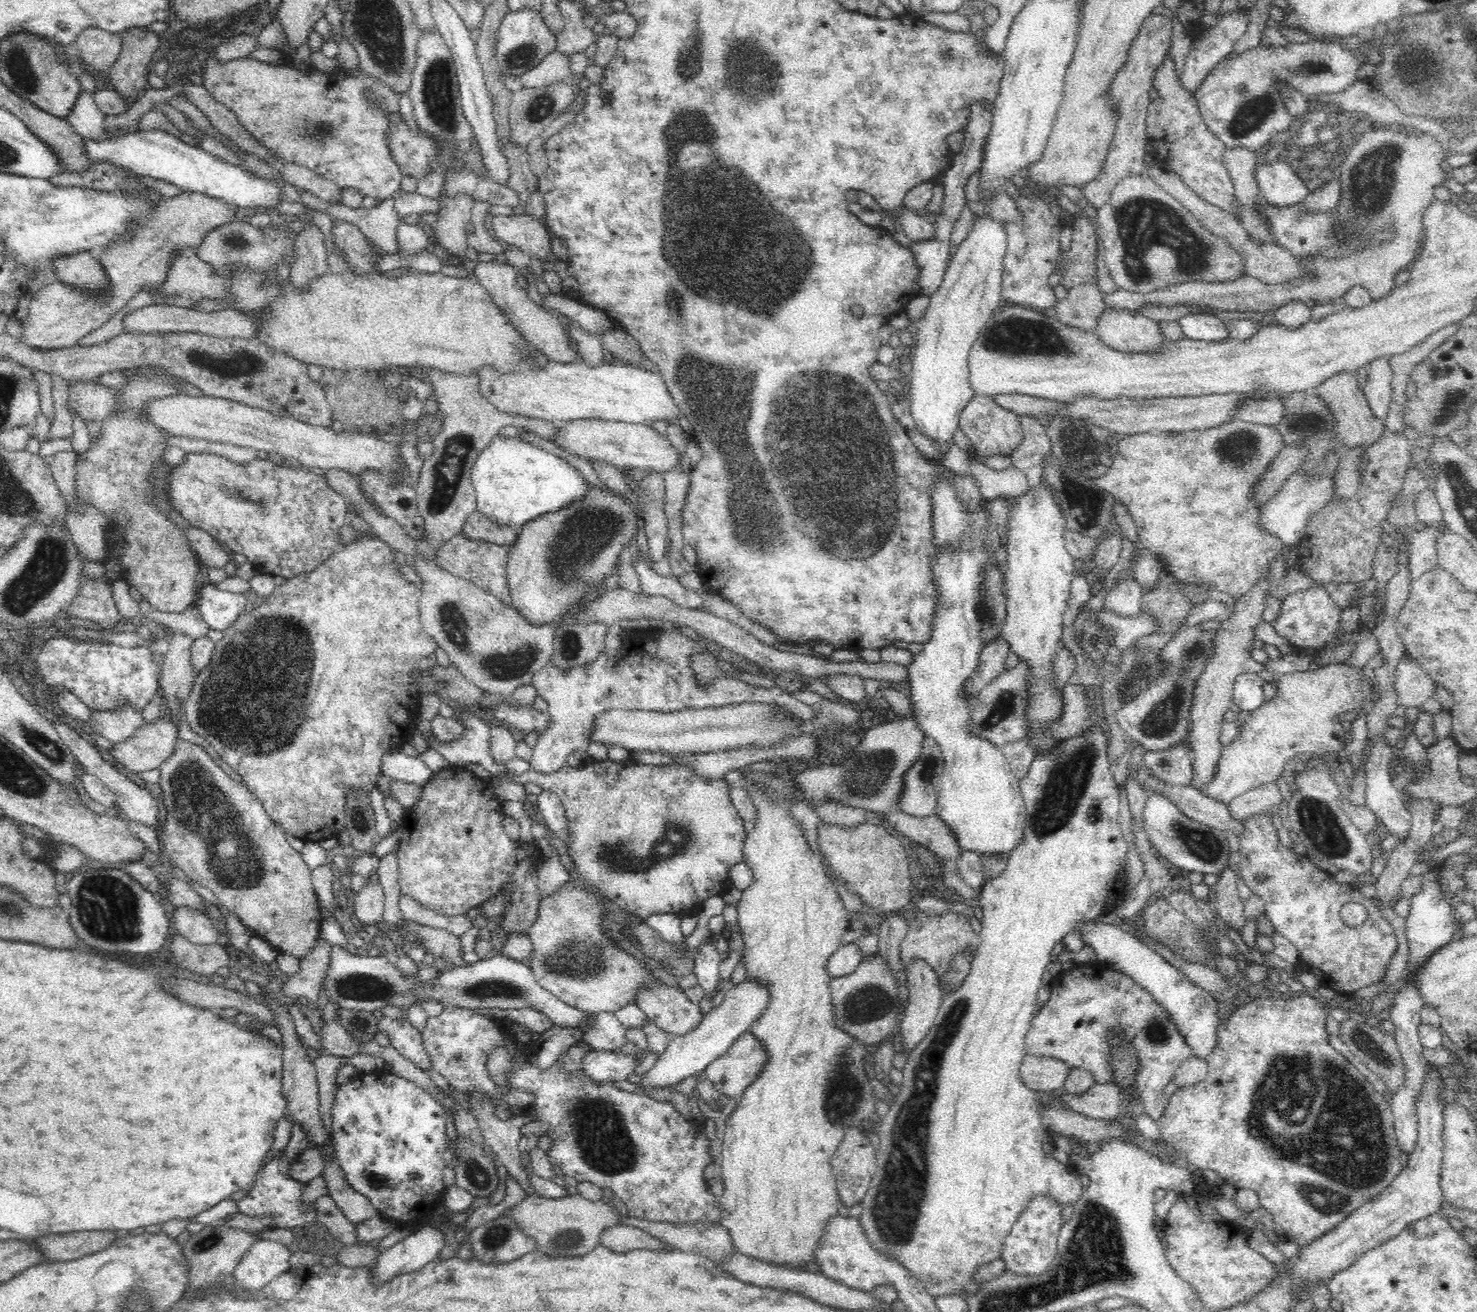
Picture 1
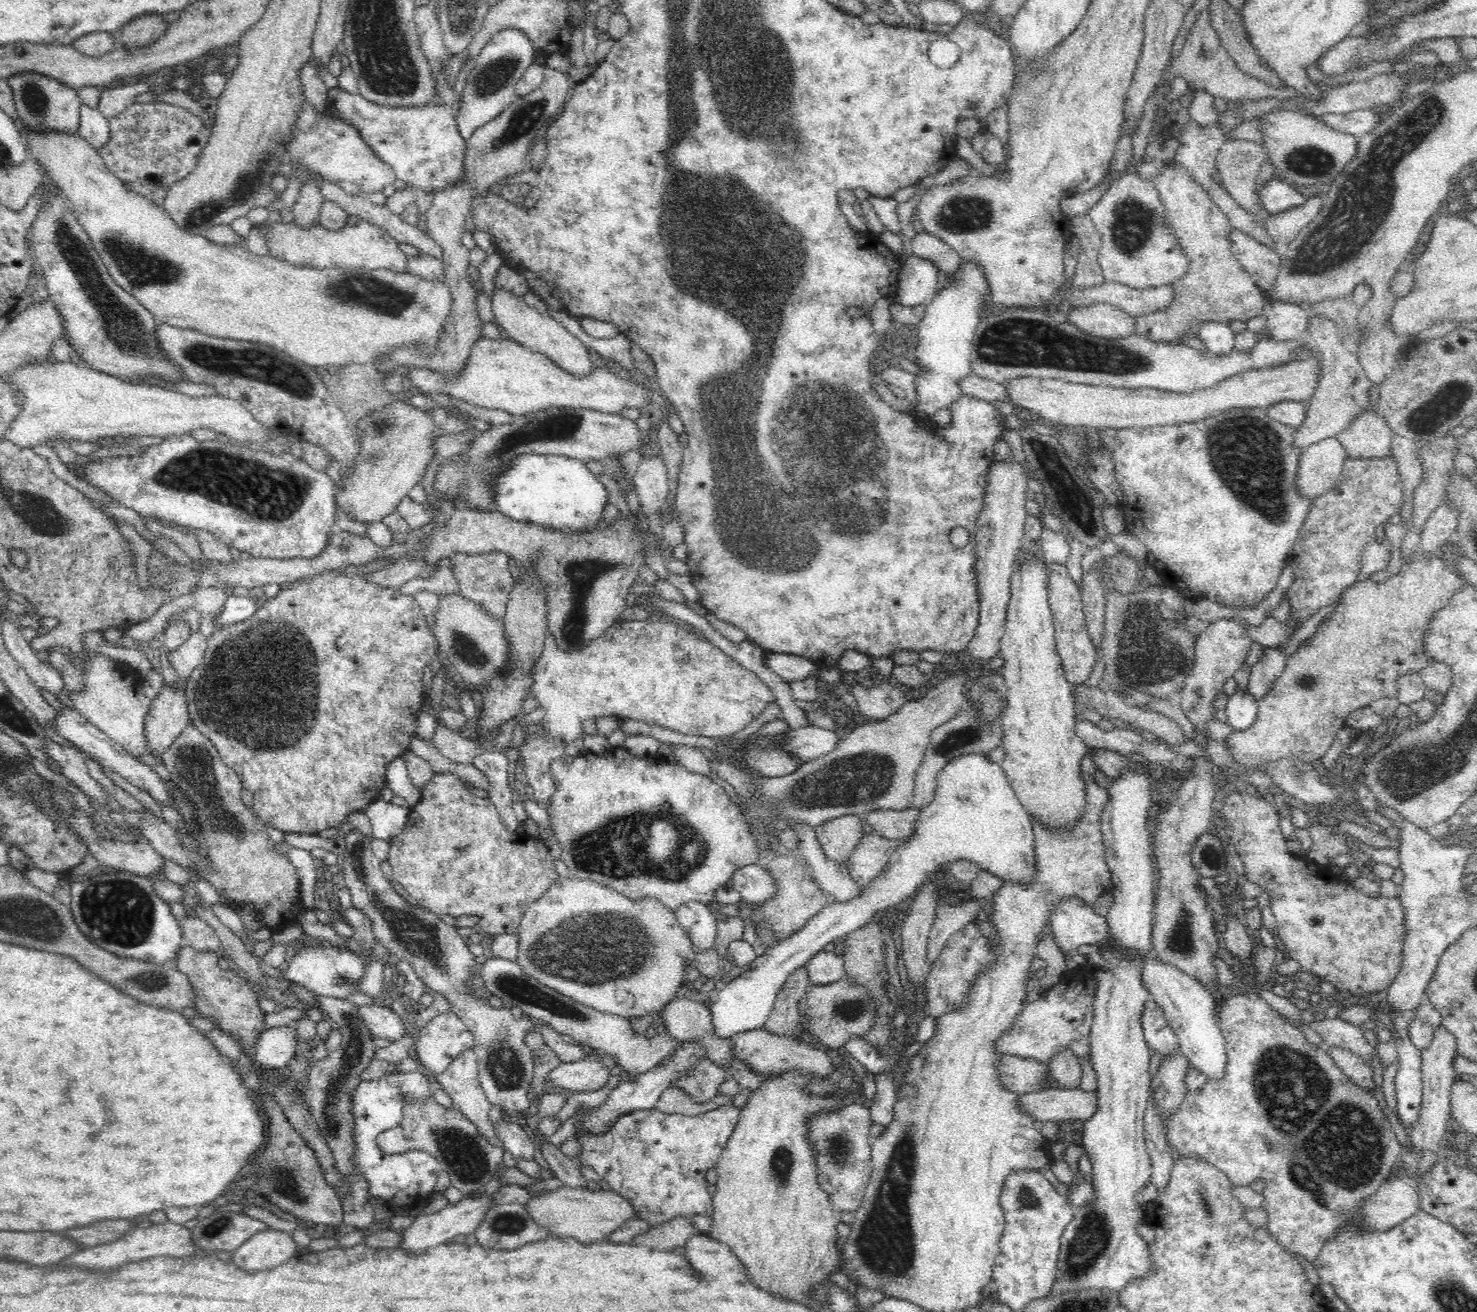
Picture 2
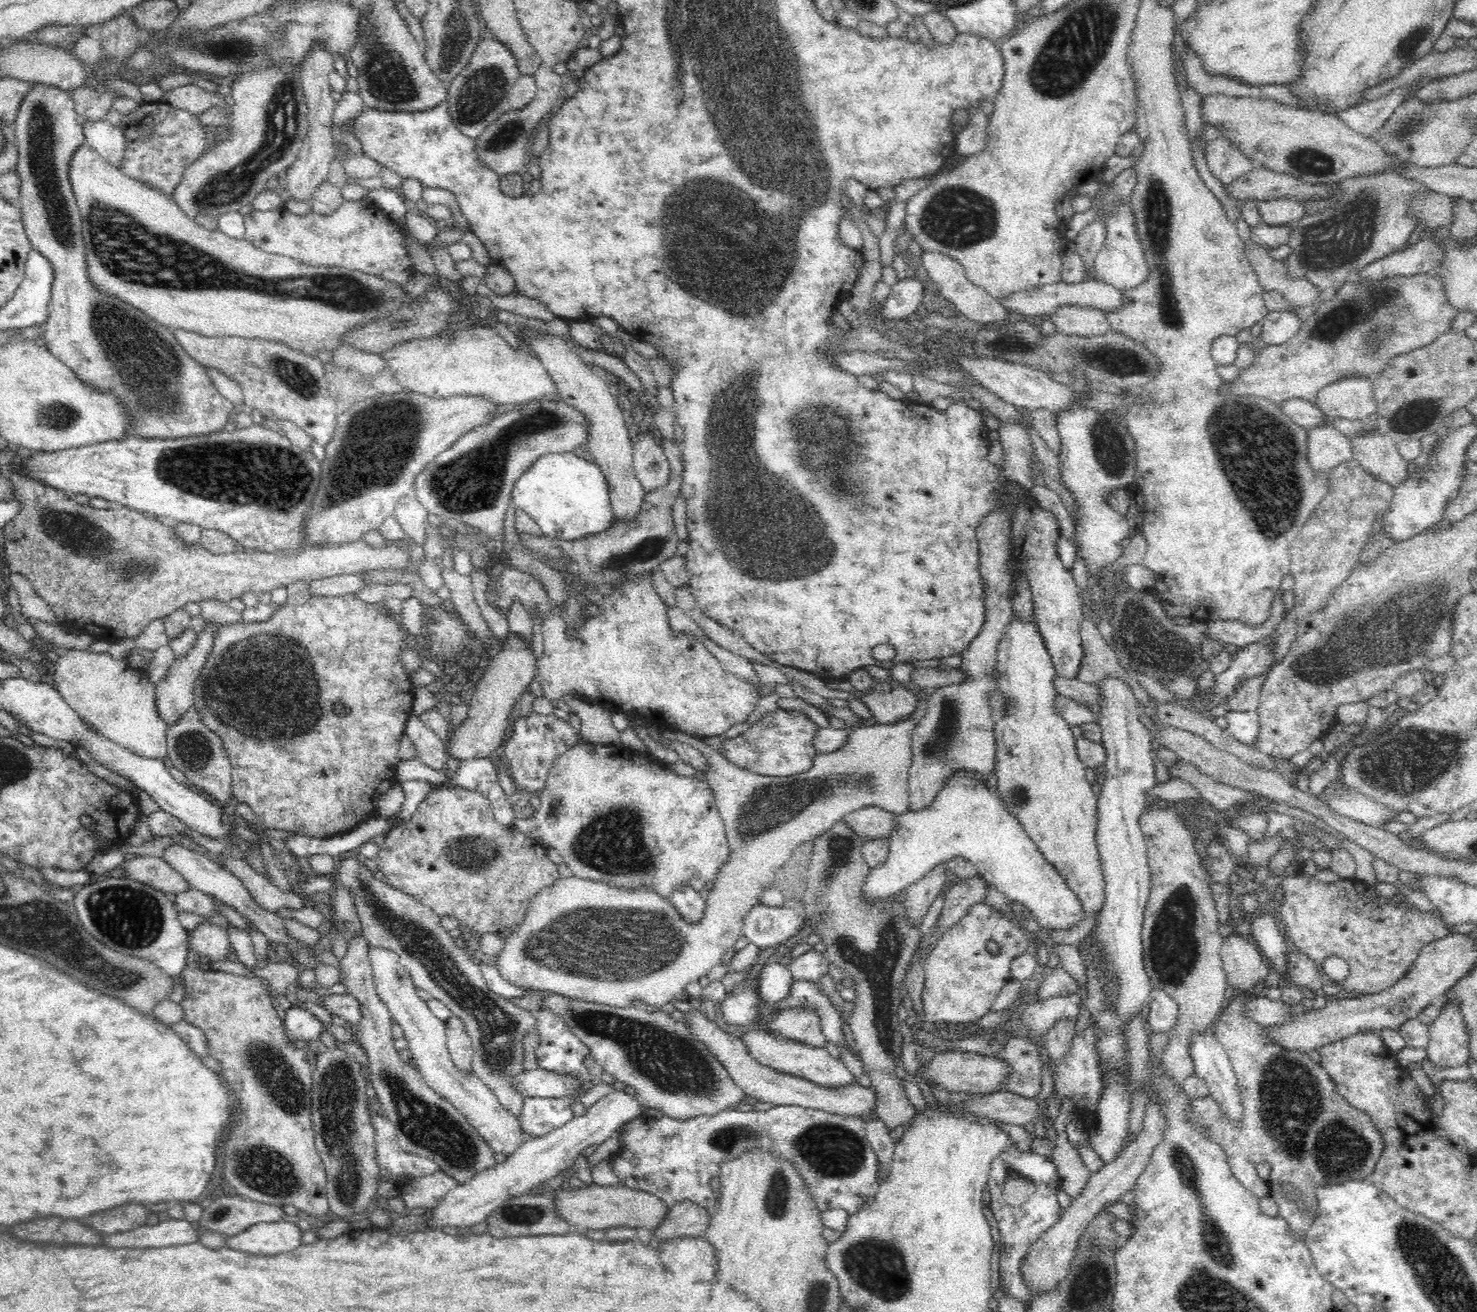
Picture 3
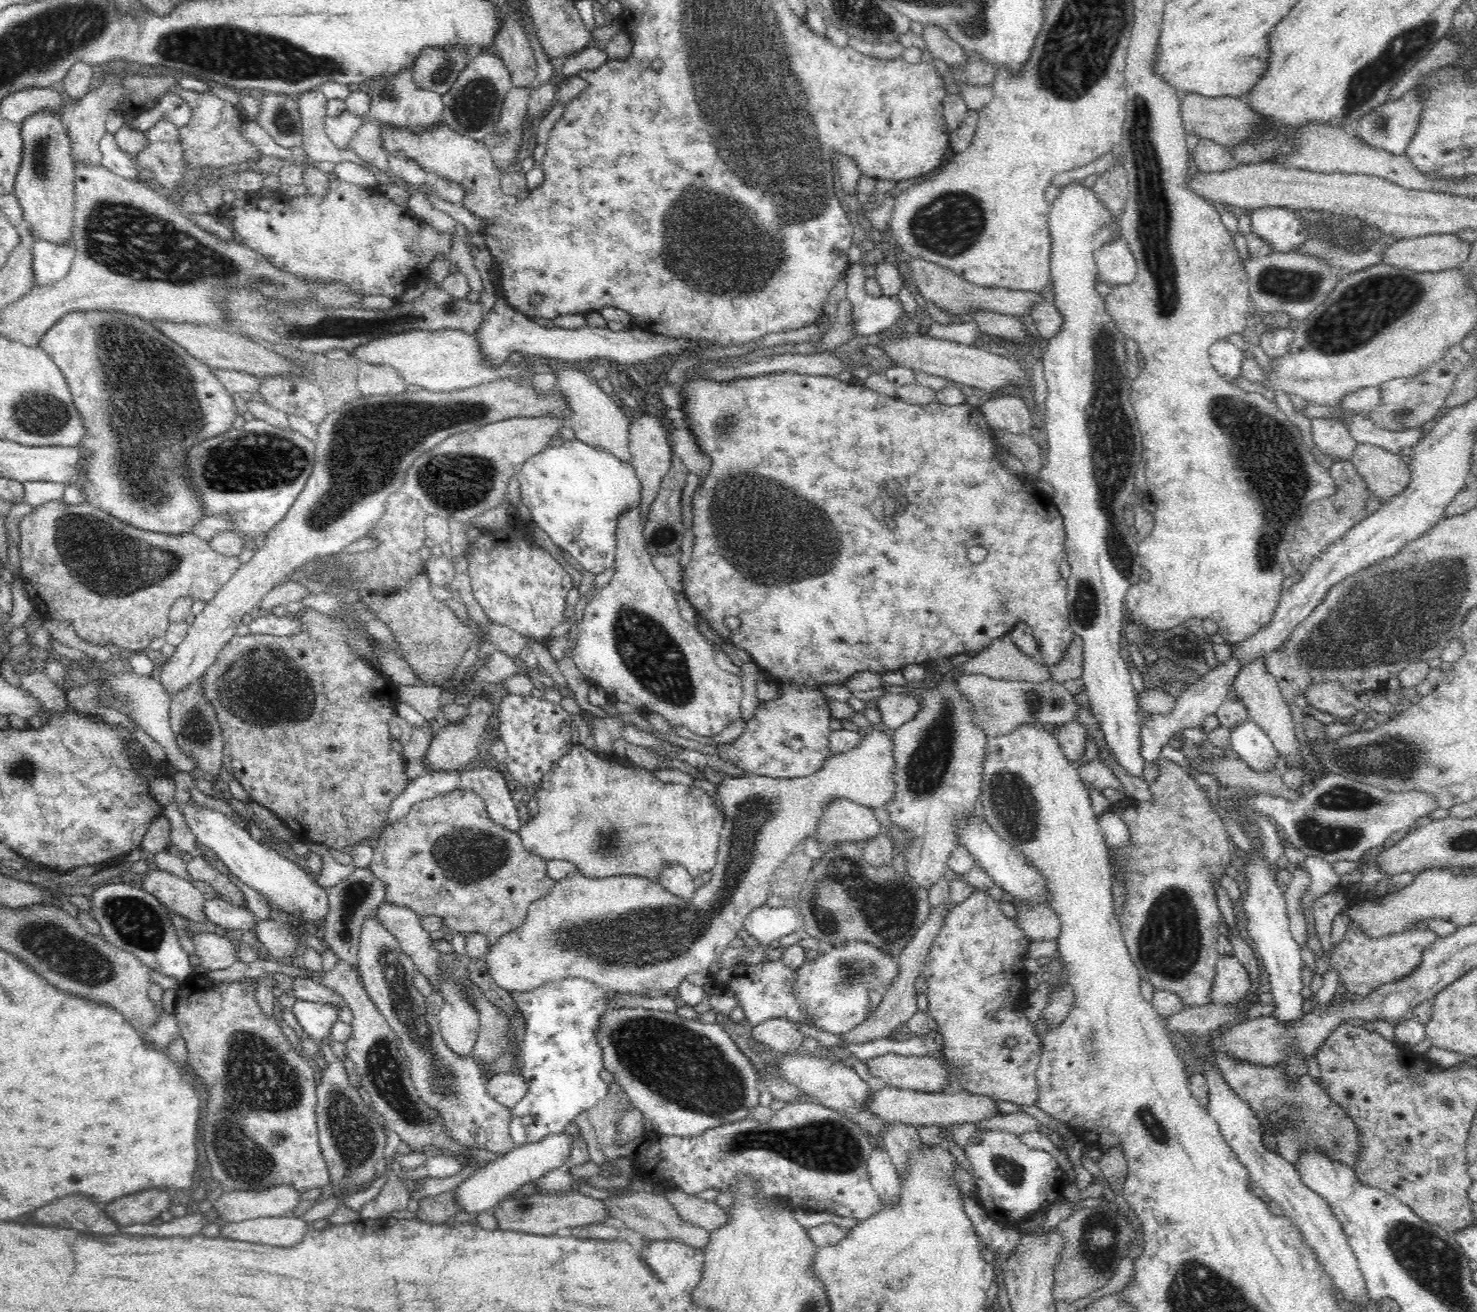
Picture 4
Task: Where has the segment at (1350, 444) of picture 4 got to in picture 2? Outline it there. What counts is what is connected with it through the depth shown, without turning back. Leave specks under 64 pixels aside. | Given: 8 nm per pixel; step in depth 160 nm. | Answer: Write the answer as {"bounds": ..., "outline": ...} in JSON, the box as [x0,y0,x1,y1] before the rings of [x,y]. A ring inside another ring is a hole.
{"bounds":[1295,437,1348,498],"outline":[[[1329,437],[1302,449],[1295,476],[1300,496],[1318,498],[1332,490],[1343,469],[1348,454],[1336,437]]]}

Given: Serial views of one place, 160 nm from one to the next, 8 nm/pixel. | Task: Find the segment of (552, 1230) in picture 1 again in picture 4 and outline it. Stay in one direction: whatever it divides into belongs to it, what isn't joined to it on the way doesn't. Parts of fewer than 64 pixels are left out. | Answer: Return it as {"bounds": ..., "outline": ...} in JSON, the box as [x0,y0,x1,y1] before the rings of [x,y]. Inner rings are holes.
{"bounds":[603,1179,709,1249],"outline":[[[633,1179],[620,1196],[610,1196],[603,1203],[610,1217],[624,1221],[625,1226],[653,1240],[678,1239],[700,1249],[708,1242],[709,1231],[682,1220],[665,1195],[654,1192],[654,1184],[651,1182]]]}

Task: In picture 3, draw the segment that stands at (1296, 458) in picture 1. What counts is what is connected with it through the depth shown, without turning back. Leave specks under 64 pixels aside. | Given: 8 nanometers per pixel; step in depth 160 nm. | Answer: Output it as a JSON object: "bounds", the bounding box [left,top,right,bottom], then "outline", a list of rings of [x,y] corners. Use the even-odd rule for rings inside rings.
{"bounds":[1314,376,1377,422],"outline":[[[1350,376],[1328,384],[1317,392],[1314,403],[1329,422],[1336,418],[1372,420],[1377,412],[1372,380],[1364,376]]]}

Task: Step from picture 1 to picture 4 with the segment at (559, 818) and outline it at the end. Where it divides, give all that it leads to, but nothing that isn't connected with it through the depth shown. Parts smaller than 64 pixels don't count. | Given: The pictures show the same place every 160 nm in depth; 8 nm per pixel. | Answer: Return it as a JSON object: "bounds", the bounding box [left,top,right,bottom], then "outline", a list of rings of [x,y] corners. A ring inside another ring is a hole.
{"bounds":[498,693,580,791],"outline":[[[509,693],[498,708],[498,731],[508,751],[505,765],[510,777],[533,791],[564,753],[580,745],[580,734],[574,727],[572,716],[559,703],[537,699],[532,695]]]}

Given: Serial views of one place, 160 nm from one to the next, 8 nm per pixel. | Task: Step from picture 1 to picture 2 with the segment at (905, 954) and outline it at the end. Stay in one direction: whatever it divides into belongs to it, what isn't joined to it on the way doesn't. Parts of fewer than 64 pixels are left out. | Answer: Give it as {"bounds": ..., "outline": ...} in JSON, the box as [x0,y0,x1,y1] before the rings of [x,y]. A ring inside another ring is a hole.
{"bounds":[928,902,980,963],"outline":[[[978,902],[946,904],[936,910],[936,919],[928,936],[928,961],[933,963],[942,952],[952,934],[967,928],[980,910]]]}

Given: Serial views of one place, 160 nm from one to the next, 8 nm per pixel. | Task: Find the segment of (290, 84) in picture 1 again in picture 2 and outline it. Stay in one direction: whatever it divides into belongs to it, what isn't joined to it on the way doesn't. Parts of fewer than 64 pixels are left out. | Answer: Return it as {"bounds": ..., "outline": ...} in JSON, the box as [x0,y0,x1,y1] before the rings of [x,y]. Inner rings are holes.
{"bounds":[286,99,397,193],"outline":[[[304,99],[297,112],[295,131],[291,132],[286,150],[290,160],[303,164],[324,180],[356,183],[362,193],[380,192],[384,186],[393,184],[397,179],[392,167],[376,156],[374,149],[362,139],[358,128],[340,117],[334,104],[318,111],[308,99]]]}

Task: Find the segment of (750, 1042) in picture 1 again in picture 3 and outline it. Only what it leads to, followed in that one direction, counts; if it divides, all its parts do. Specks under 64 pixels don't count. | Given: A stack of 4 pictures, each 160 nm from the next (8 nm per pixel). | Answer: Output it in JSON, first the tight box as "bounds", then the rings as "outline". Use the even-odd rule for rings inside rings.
{"bounds":[741,1029,856,1087],"outline":[[[747,1029],[741,1038],[748,1047],[749,1054],[759,1064],[774,1070],[800,1077],[824,1087],[841,1087],[856,1084],[852,1072],[836,1058],[833,1058],[825,1048],[813,1047],[796,1041],[789,1041],[784,1037],[776,1037],[765,1030]]]}

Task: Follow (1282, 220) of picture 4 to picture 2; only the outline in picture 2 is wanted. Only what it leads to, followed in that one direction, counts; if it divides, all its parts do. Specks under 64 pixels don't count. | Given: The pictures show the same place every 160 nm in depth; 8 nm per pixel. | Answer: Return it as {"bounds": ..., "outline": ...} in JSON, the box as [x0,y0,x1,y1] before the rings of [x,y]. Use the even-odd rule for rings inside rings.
{"bounds":[1259,176,1307,215],"outline":[[[1276,176],[1262,186],[1259,198],[1270,215],[1300,206],[1307,200],[1306,194],[1300,187],[1288,184]]]}

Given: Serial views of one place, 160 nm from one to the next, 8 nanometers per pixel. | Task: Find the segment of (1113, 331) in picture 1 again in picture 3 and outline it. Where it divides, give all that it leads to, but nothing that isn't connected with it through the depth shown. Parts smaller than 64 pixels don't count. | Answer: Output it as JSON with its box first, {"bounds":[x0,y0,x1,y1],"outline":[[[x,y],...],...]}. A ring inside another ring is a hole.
{"bounds":[1050,306,1110,336],"outline":[[[1064,306],[1050,314],[1055,331],[1065,336],[1101,336],[1107,334],[1110,324],[1107,314],[1092,306]]]}

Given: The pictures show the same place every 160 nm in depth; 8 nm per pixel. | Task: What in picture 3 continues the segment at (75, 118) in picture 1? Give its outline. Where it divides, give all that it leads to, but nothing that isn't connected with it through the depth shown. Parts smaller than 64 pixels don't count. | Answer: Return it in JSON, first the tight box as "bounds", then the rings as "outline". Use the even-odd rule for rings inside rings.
{"bounds":[83,119,126,168],"outline":[[[107,119],[85,122],[83,129],[86,142],[108,163],[120,168],[126,146],[122,129]]]}

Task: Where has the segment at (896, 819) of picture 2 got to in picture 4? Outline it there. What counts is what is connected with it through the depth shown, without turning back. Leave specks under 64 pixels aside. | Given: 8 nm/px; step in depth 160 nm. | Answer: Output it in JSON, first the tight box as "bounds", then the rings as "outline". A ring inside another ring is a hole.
{"bounds":[812,799,881,844],"outline":[[[837,799],[827,805],[821,824],[812,838],[824,844],[862,844],[881,834],[880,827],[881,823],[871,807]]]}

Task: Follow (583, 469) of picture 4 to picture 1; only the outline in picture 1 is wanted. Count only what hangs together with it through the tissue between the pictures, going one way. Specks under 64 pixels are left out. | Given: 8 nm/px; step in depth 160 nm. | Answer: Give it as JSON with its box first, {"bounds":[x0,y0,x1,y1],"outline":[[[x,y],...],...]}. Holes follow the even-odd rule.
{"bounds":[471,435,590,527],"outline":[[[497,435],[491,444],[480,452],[476,460],[473,460],[471,481],[476,491],[477,510],[494,524],[500,526],[516,525],[518,527],[522,527],[523,524],[538,518],[540,515],[563,509],[572,501],[581,499],[590,486],[577,469],[574,469],[560,457],[532,446],[528,442],[523,442],[519,437],[504,438],[500,435]]]}

